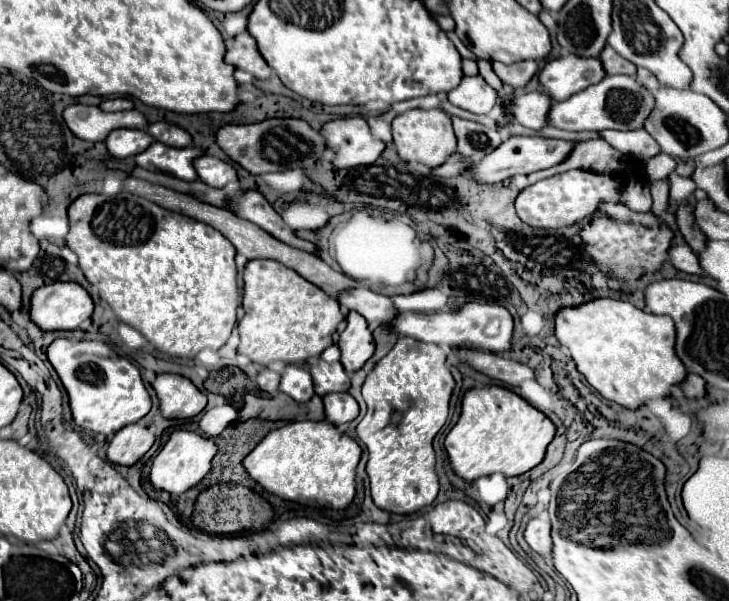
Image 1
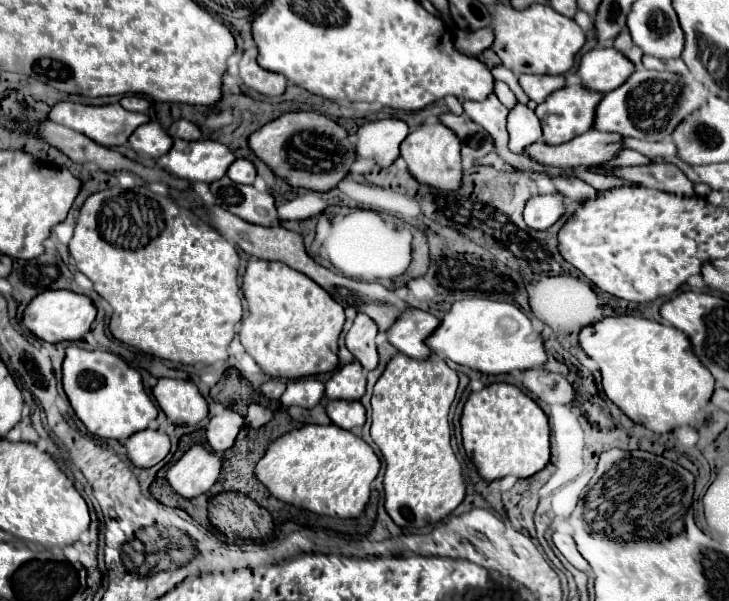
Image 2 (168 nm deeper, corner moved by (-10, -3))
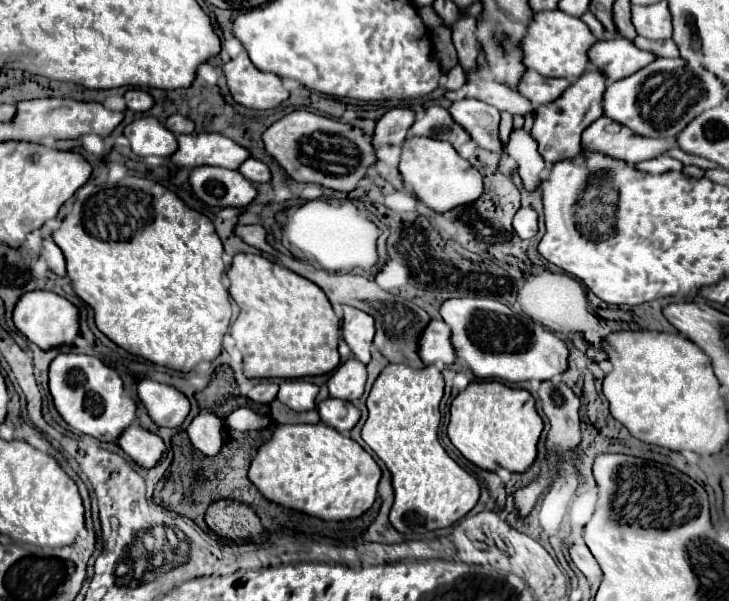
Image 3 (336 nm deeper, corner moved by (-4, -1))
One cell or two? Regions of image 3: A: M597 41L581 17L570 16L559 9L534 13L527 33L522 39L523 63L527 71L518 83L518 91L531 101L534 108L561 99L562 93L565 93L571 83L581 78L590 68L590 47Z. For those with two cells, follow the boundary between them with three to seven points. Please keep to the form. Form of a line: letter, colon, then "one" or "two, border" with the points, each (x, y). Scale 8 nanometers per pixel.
A: two, border (527, 71), (535, 70), (549, 77), (565, 77), (571, 82)

